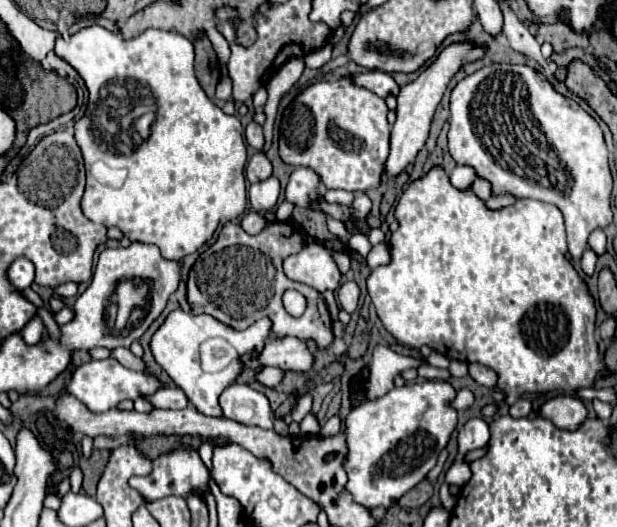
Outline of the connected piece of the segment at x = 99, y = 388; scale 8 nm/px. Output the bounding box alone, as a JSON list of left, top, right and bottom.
[67,359,161,413]

